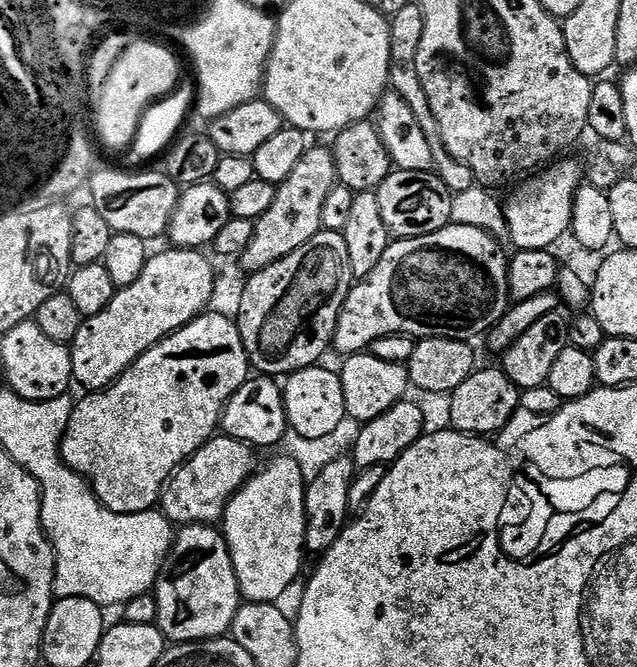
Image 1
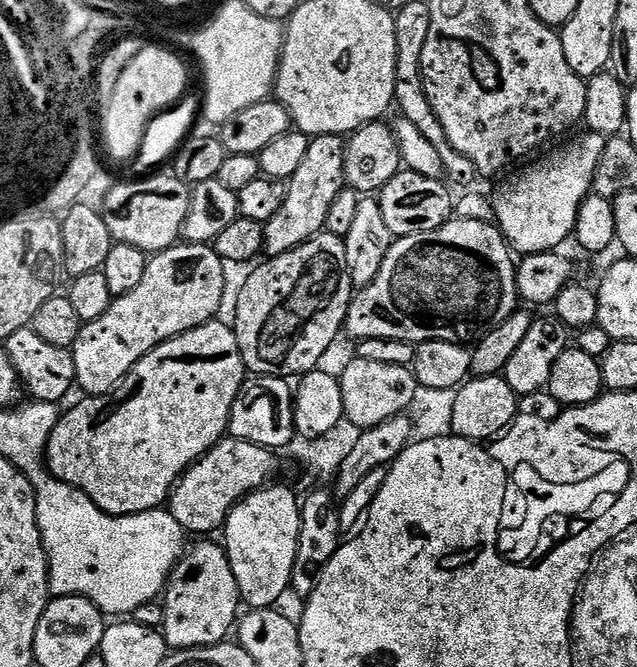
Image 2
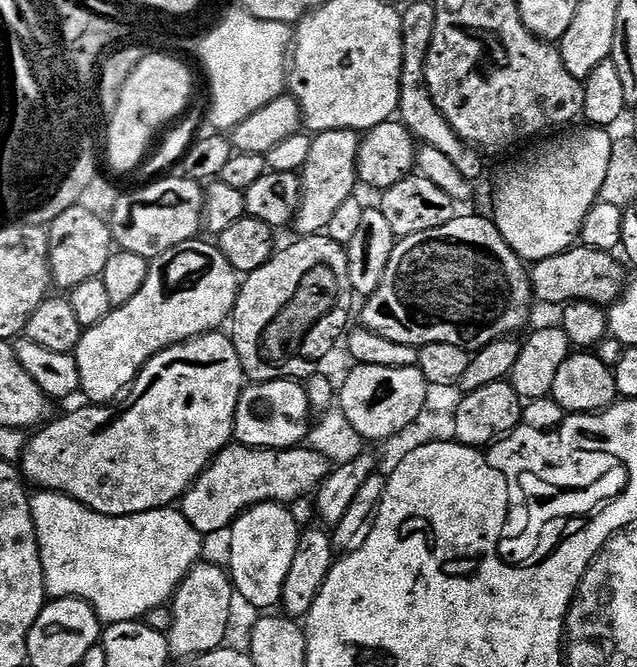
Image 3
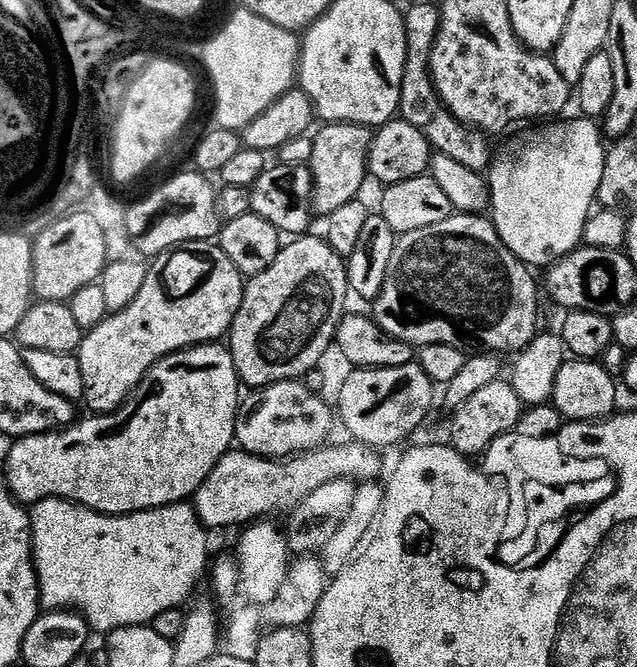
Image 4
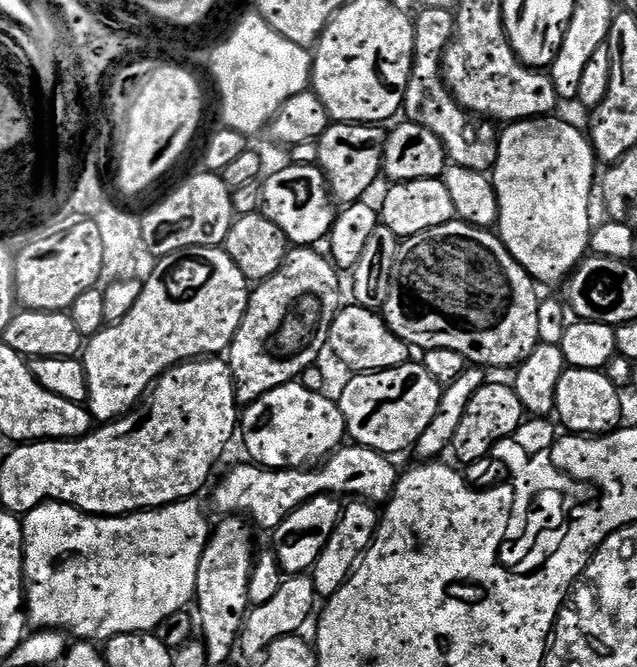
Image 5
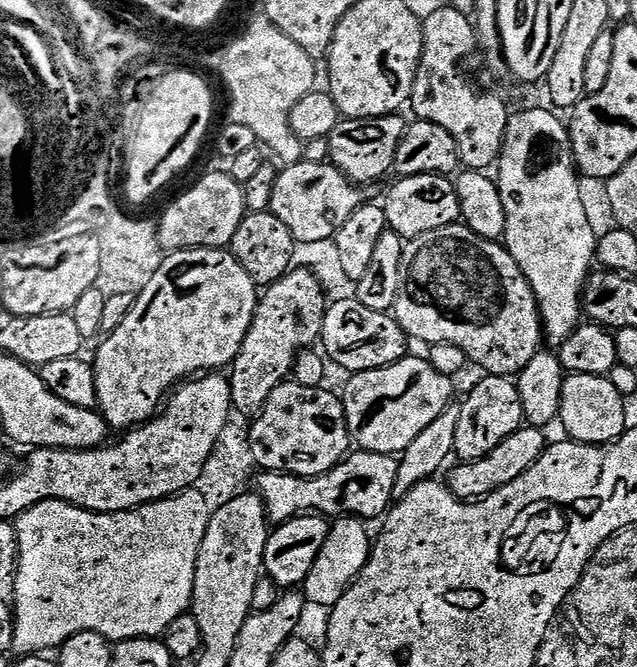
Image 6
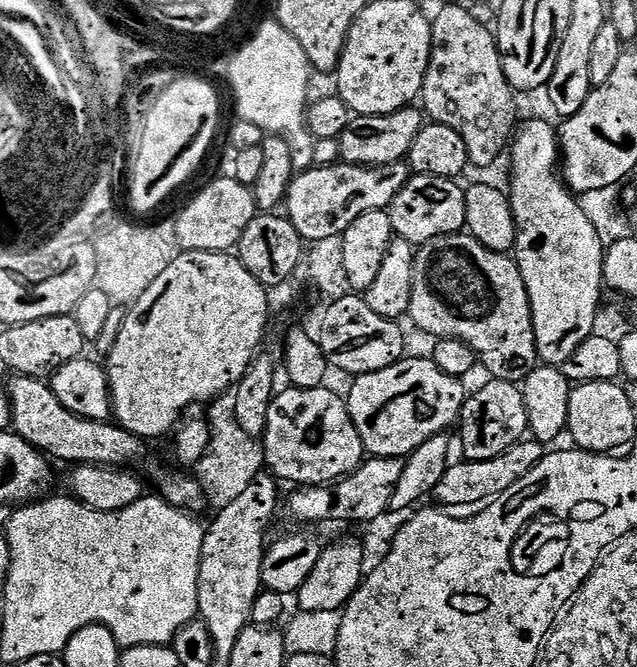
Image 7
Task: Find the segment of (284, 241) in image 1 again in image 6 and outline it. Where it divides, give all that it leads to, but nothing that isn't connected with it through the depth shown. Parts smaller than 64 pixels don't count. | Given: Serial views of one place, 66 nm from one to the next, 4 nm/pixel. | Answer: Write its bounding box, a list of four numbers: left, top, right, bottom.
[328,115,406,186]

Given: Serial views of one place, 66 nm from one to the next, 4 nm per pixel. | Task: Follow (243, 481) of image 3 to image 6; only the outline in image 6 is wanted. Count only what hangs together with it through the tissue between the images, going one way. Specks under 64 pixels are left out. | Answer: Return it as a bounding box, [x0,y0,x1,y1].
[258,450,400,526]

